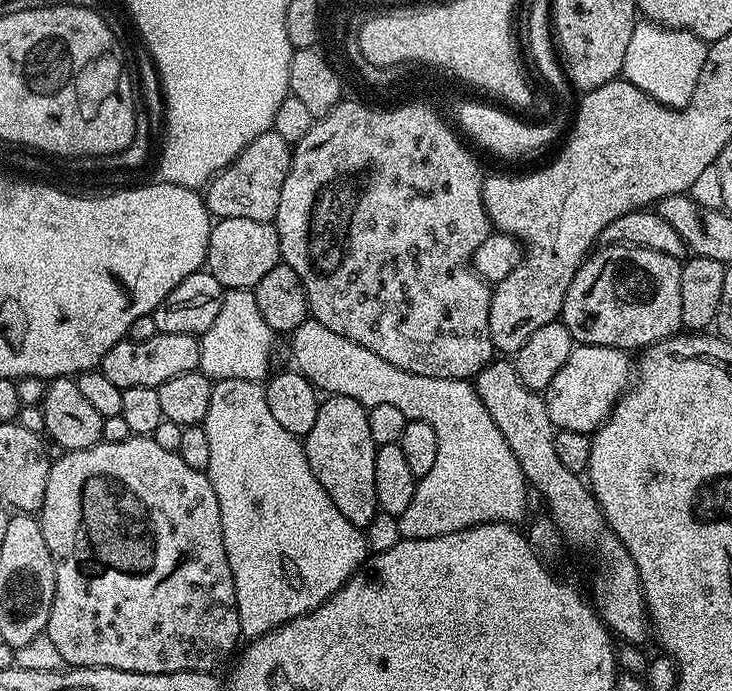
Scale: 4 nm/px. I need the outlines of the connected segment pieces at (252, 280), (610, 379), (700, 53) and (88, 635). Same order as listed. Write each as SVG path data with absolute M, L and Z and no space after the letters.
M254 218L217 219L208 243L206 270L225 289L254 289L270 270L281 263L280 239L275 223L254 222Z
M576 344L573 347L570 358L566 358L566 363L562 366L562 370L558 370L558 374L554 374L554 378L550 382L550 386L545 388L542 395L544 401L546 402L546 414L550 414L550 422L557 428L557 430L578 430L579 432L586 432L589 434L595 433L596 429L600 427L601 424L607 420L608 415L612 412L612 407L614 407L617 402L619 402L621 396L628 391L630 387L630 381L634 376L634 364L628 361L629 353L623 348L611 348L610 346L594 346L593 344Z
M637 22L634 34L630 34L630 46L626 46L622 76L659 104L684 108L698 86L698 74L702 74L708 49L705 40L681 28L661 28L651 22Z
M131 436L126 442L101 442L86 450L64 452L61 457L61 460L53 459L48 469L44 505L40 507L38 519L46 546L50 546L56 571L54 606L50 610L46 635L50 642L54 642L58 654L62 654L65 665L74 668L113 668L138 674L206 672L215 669L219 660L226 659L235 650L236 640L241 639L241 634L234 578L230 574L230 562L222 542L218 494L214 494L207 471L199 472L194 470L194 466L186 466L179 452L158 446L151 436Z

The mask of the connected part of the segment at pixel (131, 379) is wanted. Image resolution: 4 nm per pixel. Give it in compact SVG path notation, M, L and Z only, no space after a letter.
M157 332L154 338L146 338L146 342L134 342L123 339L112 347L102 358L99 371L114 382L114 386L126 389L130 386L150 386L160 388L162 382L170 382L170 378L178 378L178 374L197 371L200 367L200 340L190 334L170 334L169 332Z

